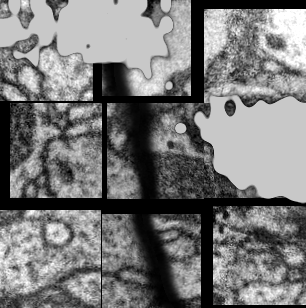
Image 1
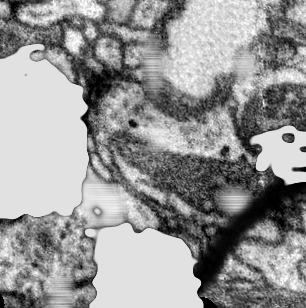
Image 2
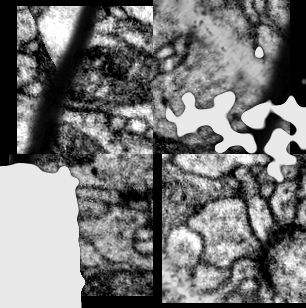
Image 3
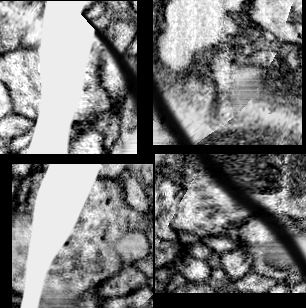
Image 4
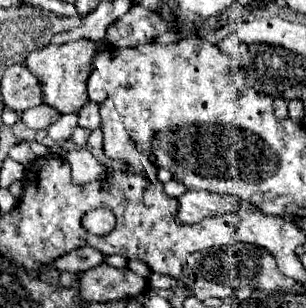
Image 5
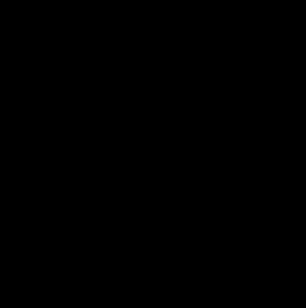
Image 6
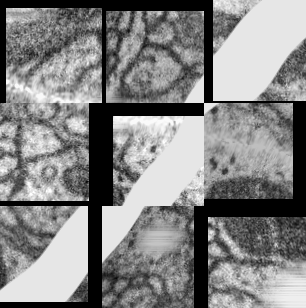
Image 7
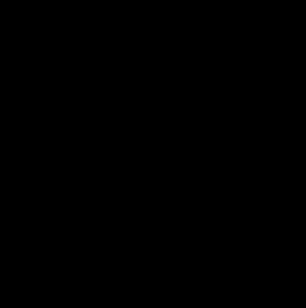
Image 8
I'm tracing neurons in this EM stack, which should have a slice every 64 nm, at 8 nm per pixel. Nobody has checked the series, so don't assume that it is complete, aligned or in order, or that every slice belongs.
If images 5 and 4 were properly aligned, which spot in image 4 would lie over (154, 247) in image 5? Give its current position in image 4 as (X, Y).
(187, 205)

